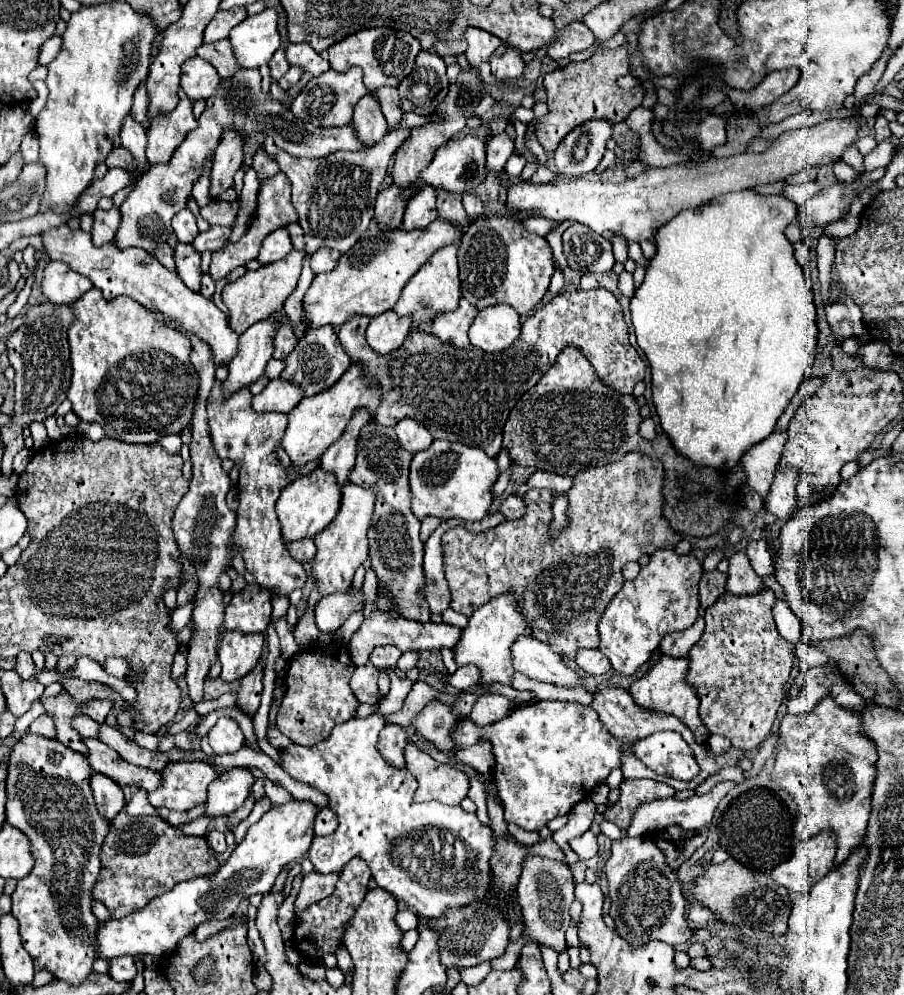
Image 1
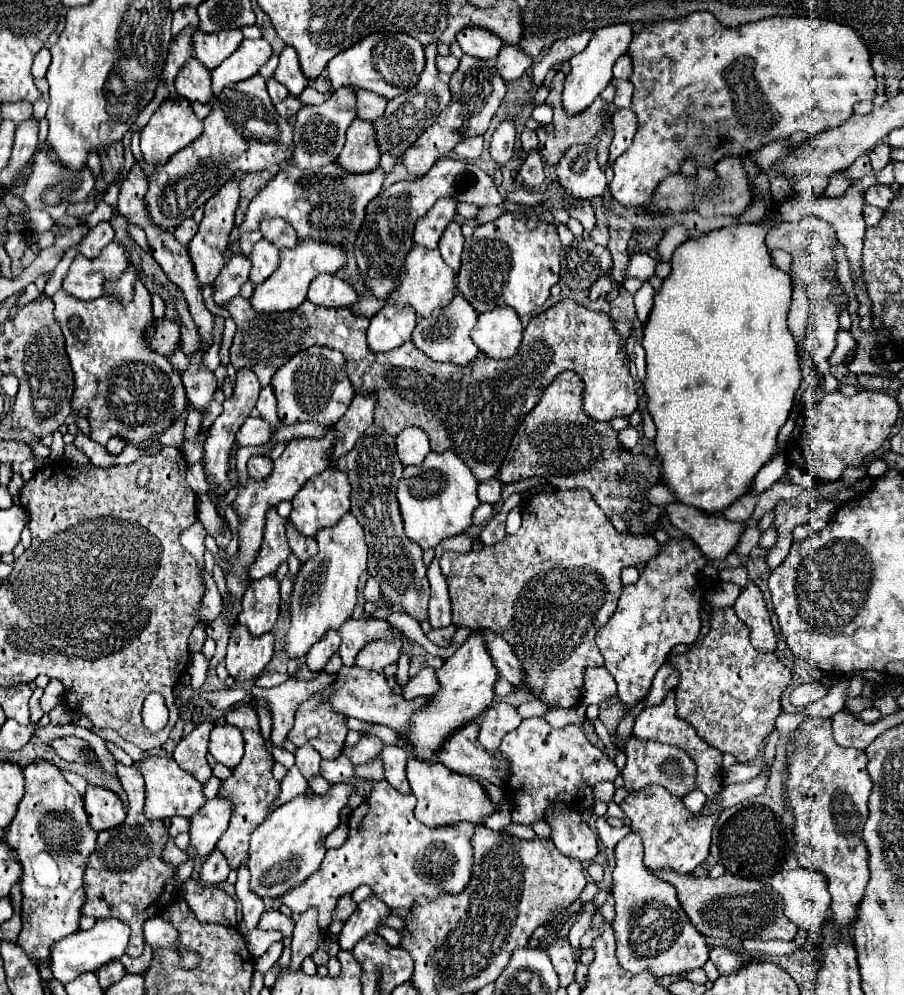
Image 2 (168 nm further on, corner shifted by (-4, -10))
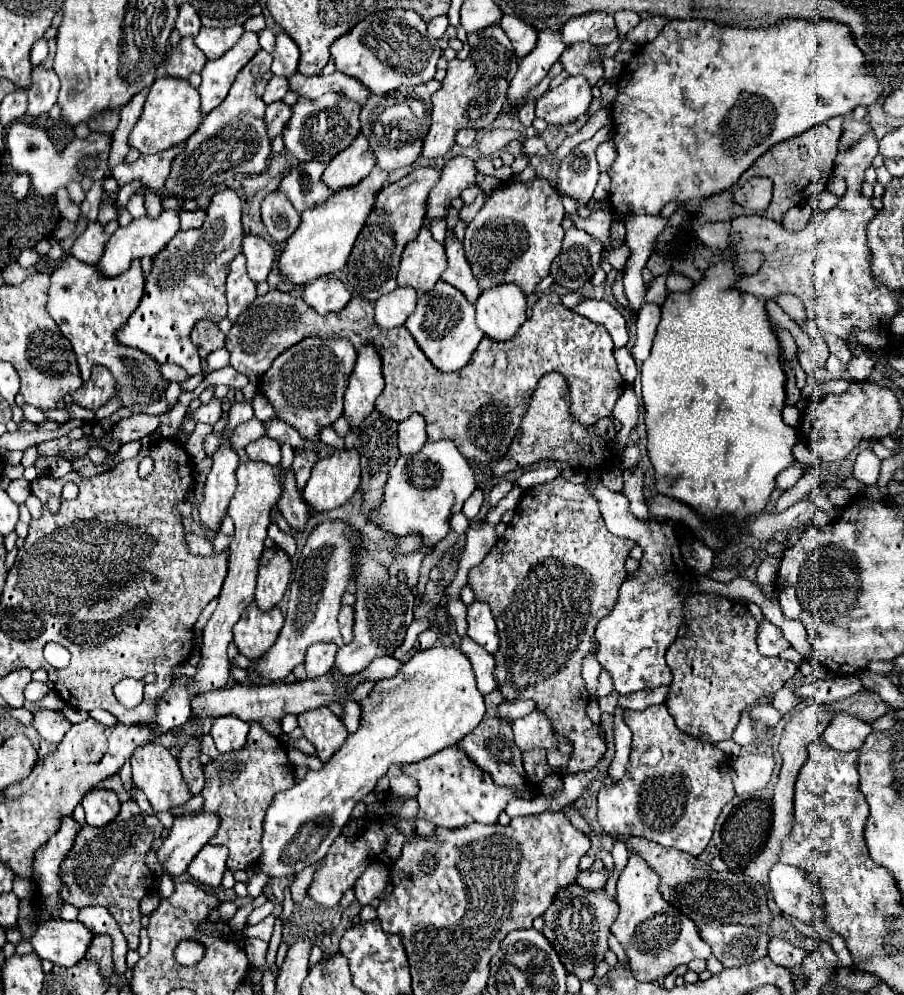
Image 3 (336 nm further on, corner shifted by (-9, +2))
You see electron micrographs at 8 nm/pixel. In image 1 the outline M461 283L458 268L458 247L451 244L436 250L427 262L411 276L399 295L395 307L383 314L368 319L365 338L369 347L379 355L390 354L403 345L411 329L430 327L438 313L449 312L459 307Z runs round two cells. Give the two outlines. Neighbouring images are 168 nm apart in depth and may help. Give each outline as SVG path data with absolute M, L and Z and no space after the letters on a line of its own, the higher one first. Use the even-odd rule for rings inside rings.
M451 244L436 250L427 262L411 276L409 282L399 295L395 310L398 316L411 315L413 318L412 329L430 327L433 317L438 313L449 312L459 307L461 299L461 283L458 268L458 247Z
M395 310L368 319L365 338L369 347L379 355L390 354L403 345L412 329L411 315L398 316Z

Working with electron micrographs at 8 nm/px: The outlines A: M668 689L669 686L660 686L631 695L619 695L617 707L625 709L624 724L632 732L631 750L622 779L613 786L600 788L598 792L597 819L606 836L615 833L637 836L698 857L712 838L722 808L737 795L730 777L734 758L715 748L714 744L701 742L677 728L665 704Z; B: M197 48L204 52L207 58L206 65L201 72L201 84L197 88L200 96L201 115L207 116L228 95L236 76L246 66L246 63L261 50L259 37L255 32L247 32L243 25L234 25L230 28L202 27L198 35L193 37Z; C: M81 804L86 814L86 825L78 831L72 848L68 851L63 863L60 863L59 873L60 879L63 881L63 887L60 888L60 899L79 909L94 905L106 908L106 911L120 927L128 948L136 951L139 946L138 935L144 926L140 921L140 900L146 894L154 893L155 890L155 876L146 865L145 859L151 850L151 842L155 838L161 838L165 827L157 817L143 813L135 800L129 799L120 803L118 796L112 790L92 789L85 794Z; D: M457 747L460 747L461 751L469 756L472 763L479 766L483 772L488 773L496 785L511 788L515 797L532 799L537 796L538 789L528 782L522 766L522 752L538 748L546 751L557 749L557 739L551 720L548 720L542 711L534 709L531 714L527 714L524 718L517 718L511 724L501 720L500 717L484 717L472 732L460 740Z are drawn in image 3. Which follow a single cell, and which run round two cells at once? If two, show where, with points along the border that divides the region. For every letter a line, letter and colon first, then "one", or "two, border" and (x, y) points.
A: two, border (664, 703), (657, 703), (643, 709), (627, 709), (625, 711)
B: two, border (244, 30), (230, 49), (216, 59), (207, 61)
C: two, border (121, 803), (119, 811), (107, 823), (99, 827), (86, 825)
D: two, border (511, 724), (513, 740), (522, 751)

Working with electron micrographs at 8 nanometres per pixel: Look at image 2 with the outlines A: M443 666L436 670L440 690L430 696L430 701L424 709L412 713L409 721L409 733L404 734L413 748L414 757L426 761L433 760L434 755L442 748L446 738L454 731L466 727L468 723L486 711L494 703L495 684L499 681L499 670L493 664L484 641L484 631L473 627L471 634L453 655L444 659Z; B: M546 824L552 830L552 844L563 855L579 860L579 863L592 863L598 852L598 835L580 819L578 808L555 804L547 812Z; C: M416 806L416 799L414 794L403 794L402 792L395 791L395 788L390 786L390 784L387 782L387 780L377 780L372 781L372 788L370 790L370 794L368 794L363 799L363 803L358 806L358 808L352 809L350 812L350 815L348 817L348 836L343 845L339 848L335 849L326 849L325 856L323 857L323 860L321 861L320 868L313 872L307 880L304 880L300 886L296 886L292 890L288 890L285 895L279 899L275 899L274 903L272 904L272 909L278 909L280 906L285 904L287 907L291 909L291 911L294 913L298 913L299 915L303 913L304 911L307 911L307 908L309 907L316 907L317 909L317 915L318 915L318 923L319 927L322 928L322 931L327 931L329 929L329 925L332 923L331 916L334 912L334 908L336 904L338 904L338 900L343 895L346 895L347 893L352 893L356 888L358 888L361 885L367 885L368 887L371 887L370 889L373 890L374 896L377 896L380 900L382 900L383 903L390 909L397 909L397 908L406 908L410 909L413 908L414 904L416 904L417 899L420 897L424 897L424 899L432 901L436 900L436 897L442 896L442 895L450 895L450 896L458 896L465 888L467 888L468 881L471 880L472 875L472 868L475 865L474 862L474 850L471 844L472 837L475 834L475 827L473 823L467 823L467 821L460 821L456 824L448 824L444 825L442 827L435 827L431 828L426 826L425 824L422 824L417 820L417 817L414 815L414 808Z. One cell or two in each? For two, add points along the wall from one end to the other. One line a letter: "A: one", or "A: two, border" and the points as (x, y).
A: one
B: one
C: one

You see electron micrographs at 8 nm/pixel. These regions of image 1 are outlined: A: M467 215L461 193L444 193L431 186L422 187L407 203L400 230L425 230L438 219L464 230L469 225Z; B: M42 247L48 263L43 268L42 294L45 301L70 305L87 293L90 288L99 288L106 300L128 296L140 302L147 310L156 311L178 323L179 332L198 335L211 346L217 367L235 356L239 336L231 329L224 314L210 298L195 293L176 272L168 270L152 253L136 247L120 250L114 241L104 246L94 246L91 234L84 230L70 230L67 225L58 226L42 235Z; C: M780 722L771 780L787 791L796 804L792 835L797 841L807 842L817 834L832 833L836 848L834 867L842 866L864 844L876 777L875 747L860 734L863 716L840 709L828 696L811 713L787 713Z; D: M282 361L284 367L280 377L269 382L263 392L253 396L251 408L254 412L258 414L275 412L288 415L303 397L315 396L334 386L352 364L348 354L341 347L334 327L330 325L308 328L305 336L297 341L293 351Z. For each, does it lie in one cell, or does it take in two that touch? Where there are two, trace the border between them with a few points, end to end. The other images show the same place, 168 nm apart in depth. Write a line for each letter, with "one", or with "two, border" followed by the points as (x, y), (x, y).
A: two, border (437, 191), (435, 208), (438, 218)
B: two, border (48, 262), (50, 260), (64, 261), (78, 273), (84, 275), (94, 286)
C: one
D: two, border (279, 377), (283, 380), (293, 381), (302, 390), (304, 396)

